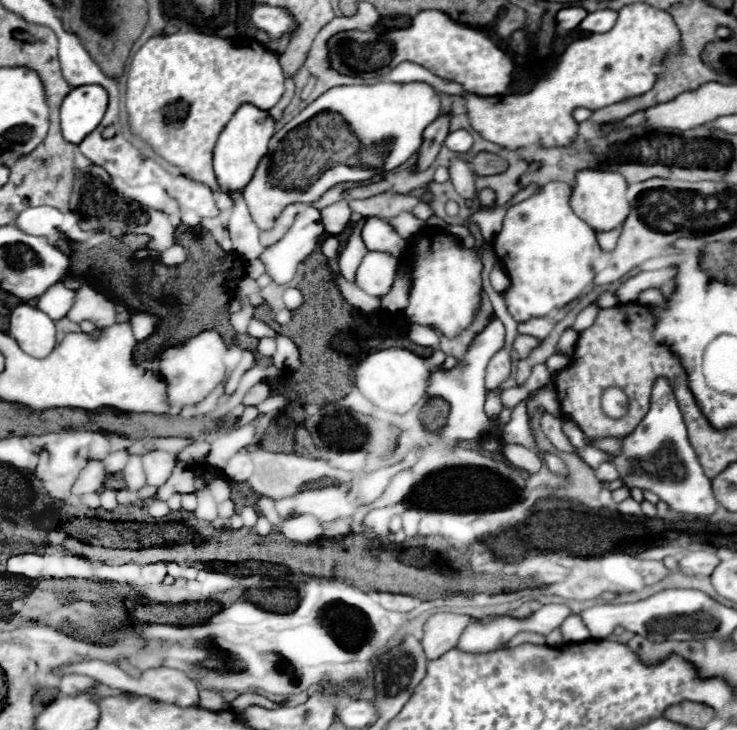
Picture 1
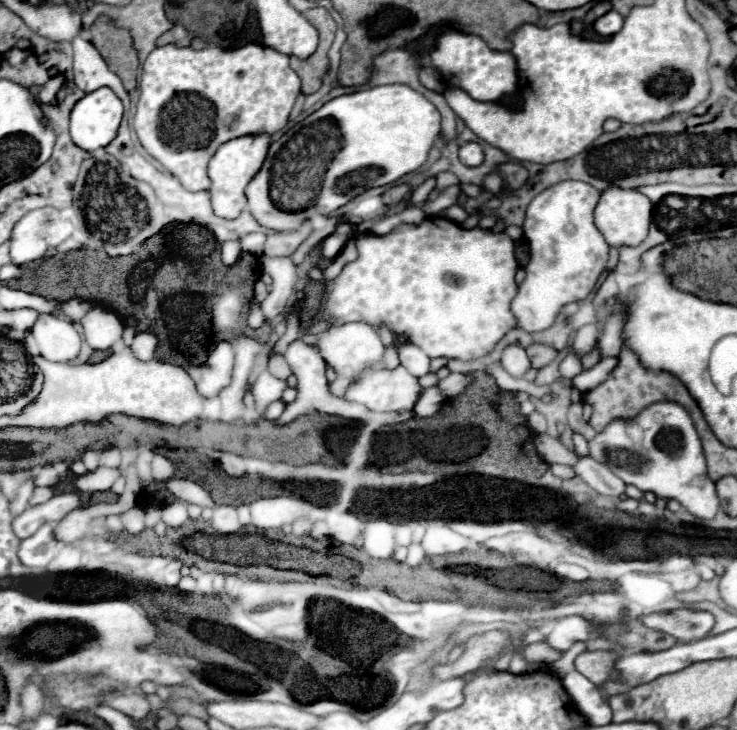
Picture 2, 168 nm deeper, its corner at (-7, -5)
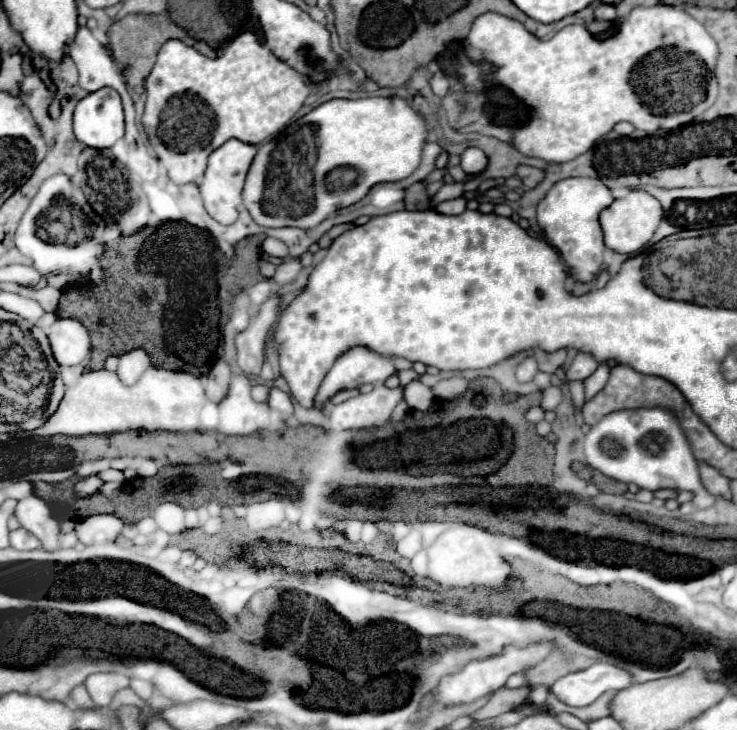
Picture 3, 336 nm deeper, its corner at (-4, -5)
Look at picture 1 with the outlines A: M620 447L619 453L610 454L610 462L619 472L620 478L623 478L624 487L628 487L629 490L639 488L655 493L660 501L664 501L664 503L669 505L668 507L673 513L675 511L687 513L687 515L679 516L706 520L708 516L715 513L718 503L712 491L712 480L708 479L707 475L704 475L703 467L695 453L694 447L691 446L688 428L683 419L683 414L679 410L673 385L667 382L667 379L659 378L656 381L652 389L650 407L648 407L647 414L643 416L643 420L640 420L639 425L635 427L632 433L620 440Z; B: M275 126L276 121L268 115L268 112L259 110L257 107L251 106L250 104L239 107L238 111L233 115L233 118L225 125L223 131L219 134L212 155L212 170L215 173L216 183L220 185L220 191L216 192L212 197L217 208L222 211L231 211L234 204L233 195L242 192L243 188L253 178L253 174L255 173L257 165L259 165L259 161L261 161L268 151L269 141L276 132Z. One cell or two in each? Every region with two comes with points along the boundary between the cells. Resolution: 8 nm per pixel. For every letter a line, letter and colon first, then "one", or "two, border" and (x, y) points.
A: one
B: one

